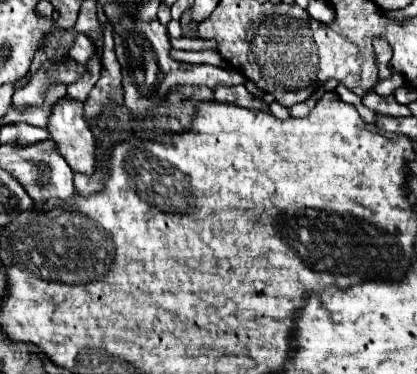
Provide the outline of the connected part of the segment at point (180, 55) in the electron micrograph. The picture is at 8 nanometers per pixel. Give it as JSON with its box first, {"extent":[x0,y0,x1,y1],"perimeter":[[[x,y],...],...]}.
{"extent":[170,50,226,66],"perimeter":[[[170,50],[170,56],[174,56],[174,60],[178,62],[186,62],[186,64],[206,64],[206,58],[212,58],[212,64],[216,66],[226,66],[224,60],[218,56],[216,50],[202,50],[202,52],[180,52],[180,50]]]}

